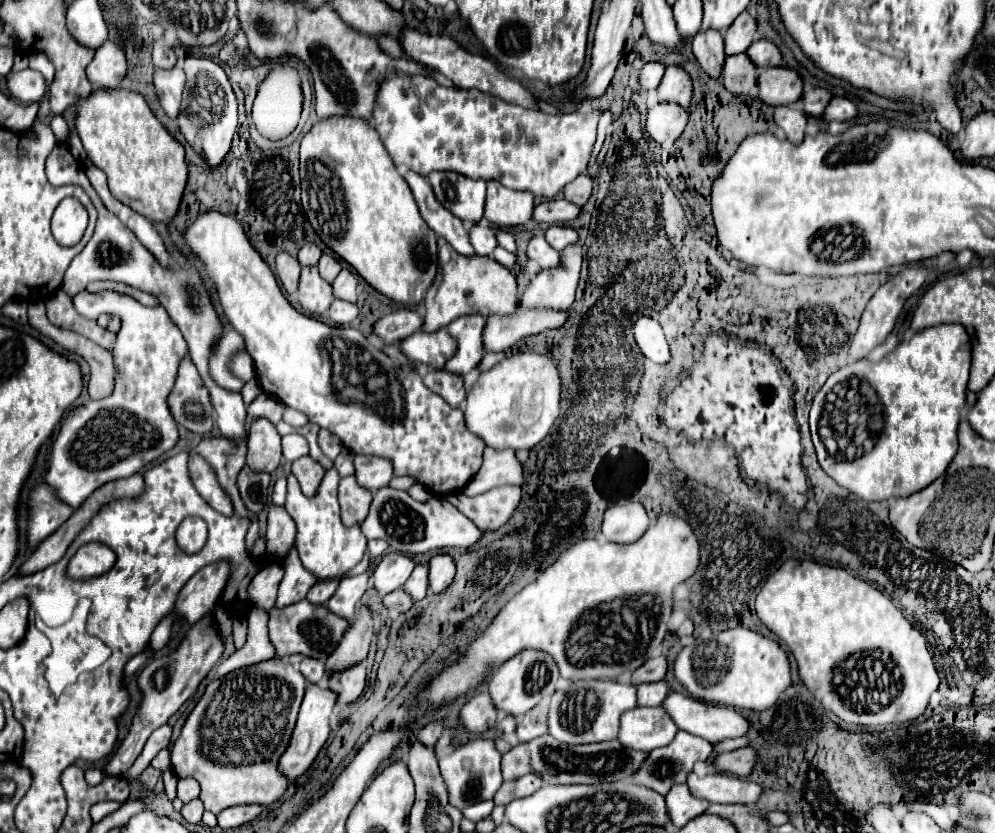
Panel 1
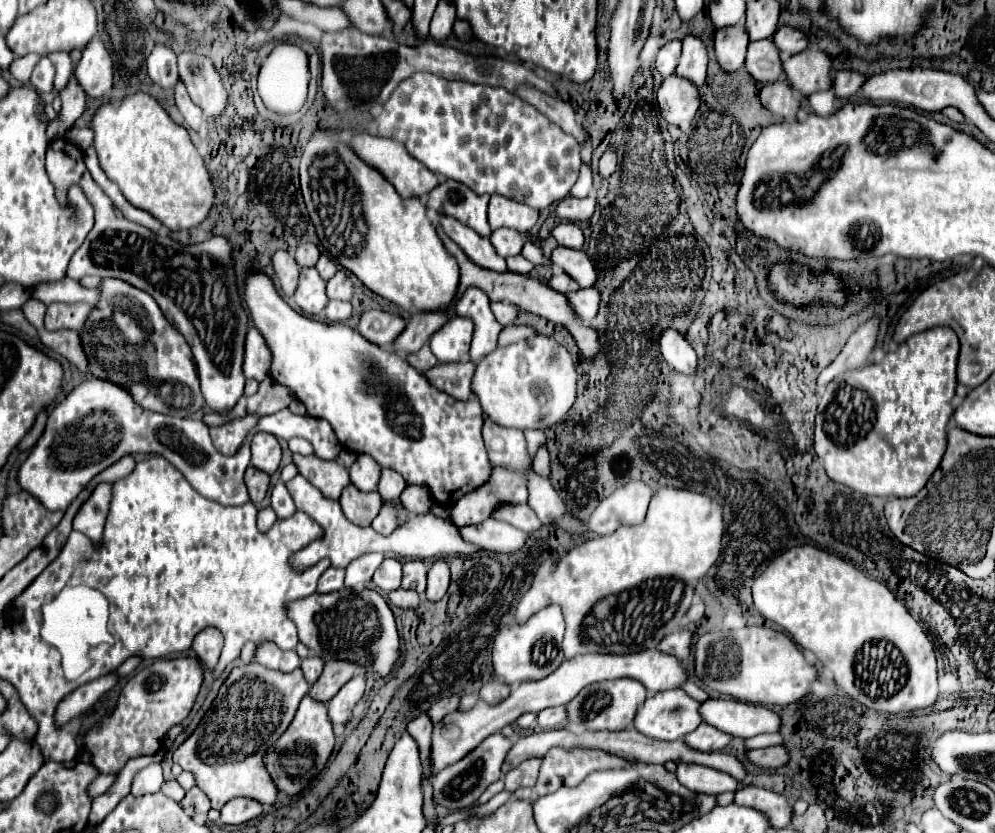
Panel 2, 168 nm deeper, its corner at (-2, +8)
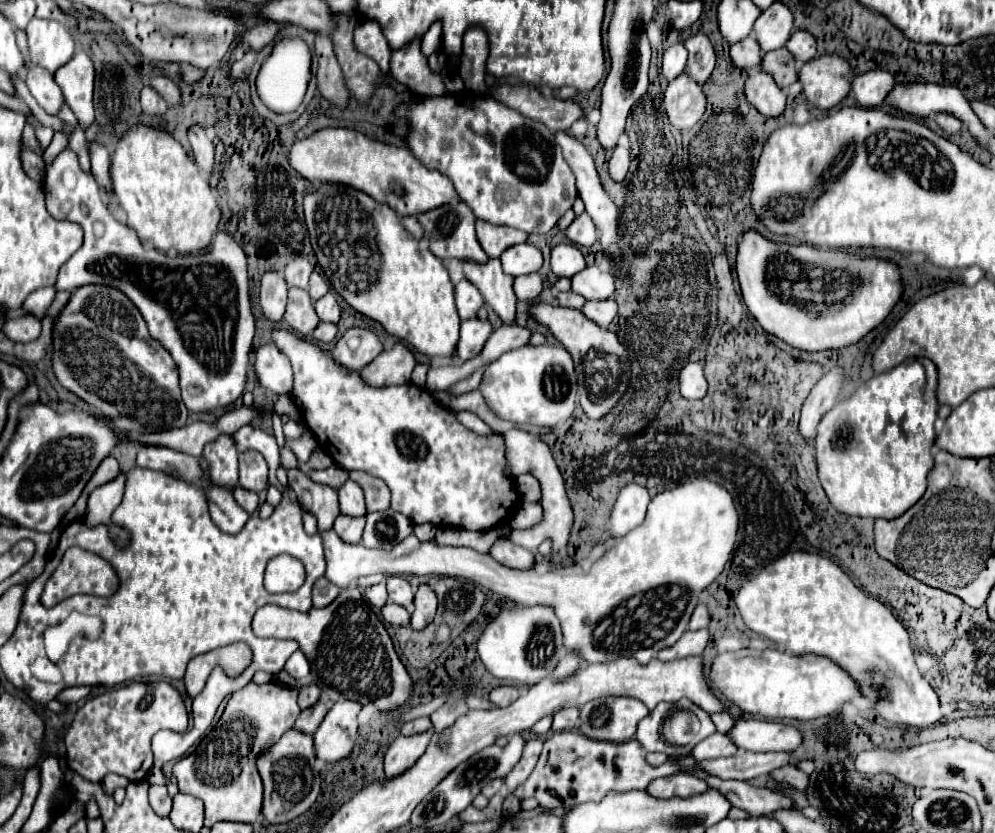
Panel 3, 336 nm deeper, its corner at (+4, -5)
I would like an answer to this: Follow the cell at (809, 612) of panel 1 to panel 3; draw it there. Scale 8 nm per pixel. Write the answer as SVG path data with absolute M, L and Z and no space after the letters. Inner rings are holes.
M807 551L787 553L779 557L775 563L767 565L759 575L749 577L735 595L735 603L745 625L753 633L763 635L775 643L783 643L785 649L793 655L815 653L833 659L851 677L855 677L855 681L861 685L863 695L869 701L873 701L873 691L883 689L883 697L873 701L877 713L883 719L911 727L929 727L943 719L937 693L931 689L931 685L921 677L921 673L915 667L915 655L905 627L895 619L889 607L885 607L879 599L861 591L851 581L851 577L843 573L843 569L831 559Z

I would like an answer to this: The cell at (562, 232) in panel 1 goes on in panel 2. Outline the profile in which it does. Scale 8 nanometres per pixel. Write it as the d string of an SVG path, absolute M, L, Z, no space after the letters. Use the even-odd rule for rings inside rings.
M561 222L553 228L551 234L559 246L567 246L567 248L575 248L575 250L579 250L583 246L583 232L575 222Z

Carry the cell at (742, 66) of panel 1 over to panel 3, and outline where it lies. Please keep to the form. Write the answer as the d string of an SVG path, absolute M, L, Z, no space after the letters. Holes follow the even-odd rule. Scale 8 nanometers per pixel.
M785 47L765 53L763 69L775 79L779 87L787 87L797 81L797 63Z

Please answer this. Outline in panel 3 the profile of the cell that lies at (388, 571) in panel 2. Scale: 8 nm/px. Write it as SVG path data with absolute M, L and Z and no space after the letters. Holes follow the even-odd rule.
M385 583L367 587L367 589L365 589L365 595L367 595L369 603L375 605L375 607L383 607L383 605L387 603L387 589L385 589Z

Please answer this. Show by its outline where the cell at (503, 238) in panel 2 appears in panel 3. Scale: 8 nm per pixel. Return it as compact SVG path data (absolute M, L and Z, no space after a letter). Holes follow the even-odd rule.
M521 243L521 245L507 249L507 253L501 255L501 263L507 275L519 277L519 275L537 273L543 265L543 255L535 245Z

